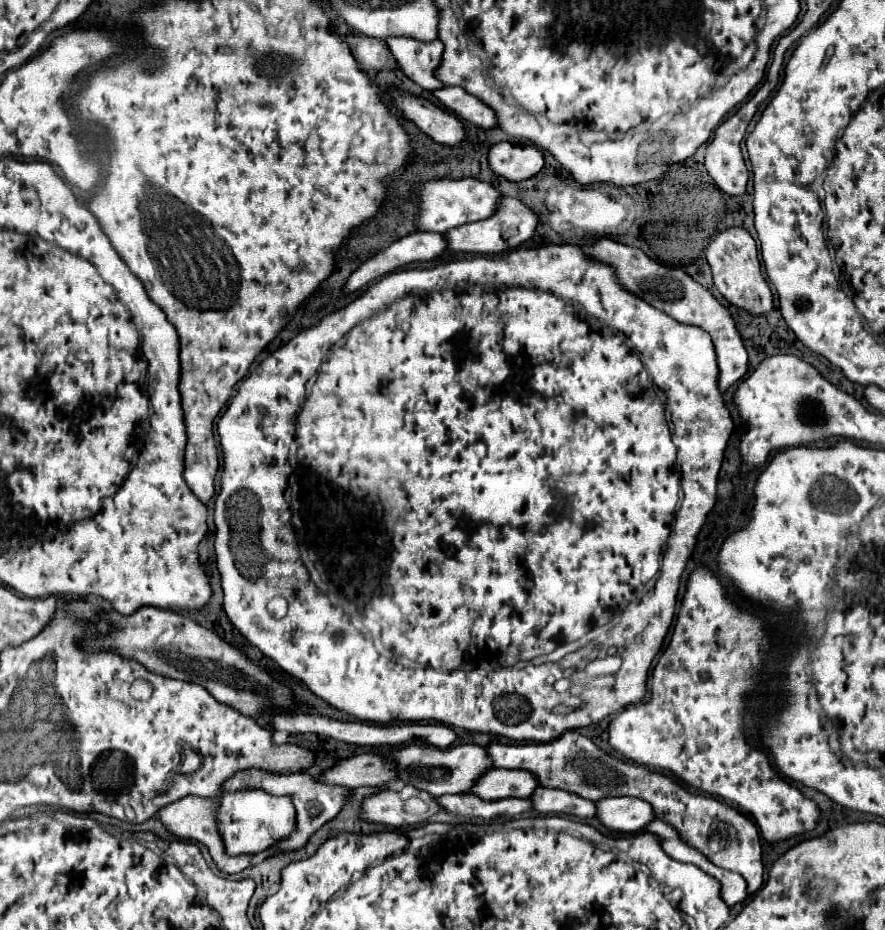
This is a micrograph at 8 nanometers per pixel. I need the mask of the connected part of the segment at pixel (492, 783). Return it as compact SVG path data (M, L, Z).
M490 768L472 788L472 794L478 794L484 800L500 800L508 794L530 794L534 788L538 788L538 782L534 782L534 776L530 776L530 772Z

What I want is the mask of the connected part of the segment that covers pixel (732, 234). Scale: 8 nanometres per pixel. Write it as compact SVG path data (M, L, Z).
M728 228L720 232L706 248L706 260L712 270L714 286L718 292L734 306L744 308L746 312L758 316L758 314L768 314L772 310L772 290L768 282L764 280L760 272L760 260L758 260L758 250L756 242L750 236L748 230L744 228Z

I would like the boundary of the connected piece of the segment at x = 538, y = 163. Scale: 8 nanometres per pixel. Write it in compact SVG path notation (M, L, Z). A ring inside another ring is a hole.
M500 142L490 148L488 162L496 174L512 182L520 182L536 176L542 170L544 154L534 144Z

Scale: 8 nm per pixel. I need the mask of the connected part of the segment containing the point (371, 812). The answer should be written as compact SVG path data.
M406 784L400 792L382 790L364 800L360 818L366 822L380 822L392 828L406 828L420 824L440 812L438 798L428 792L420 792L412 784Z

